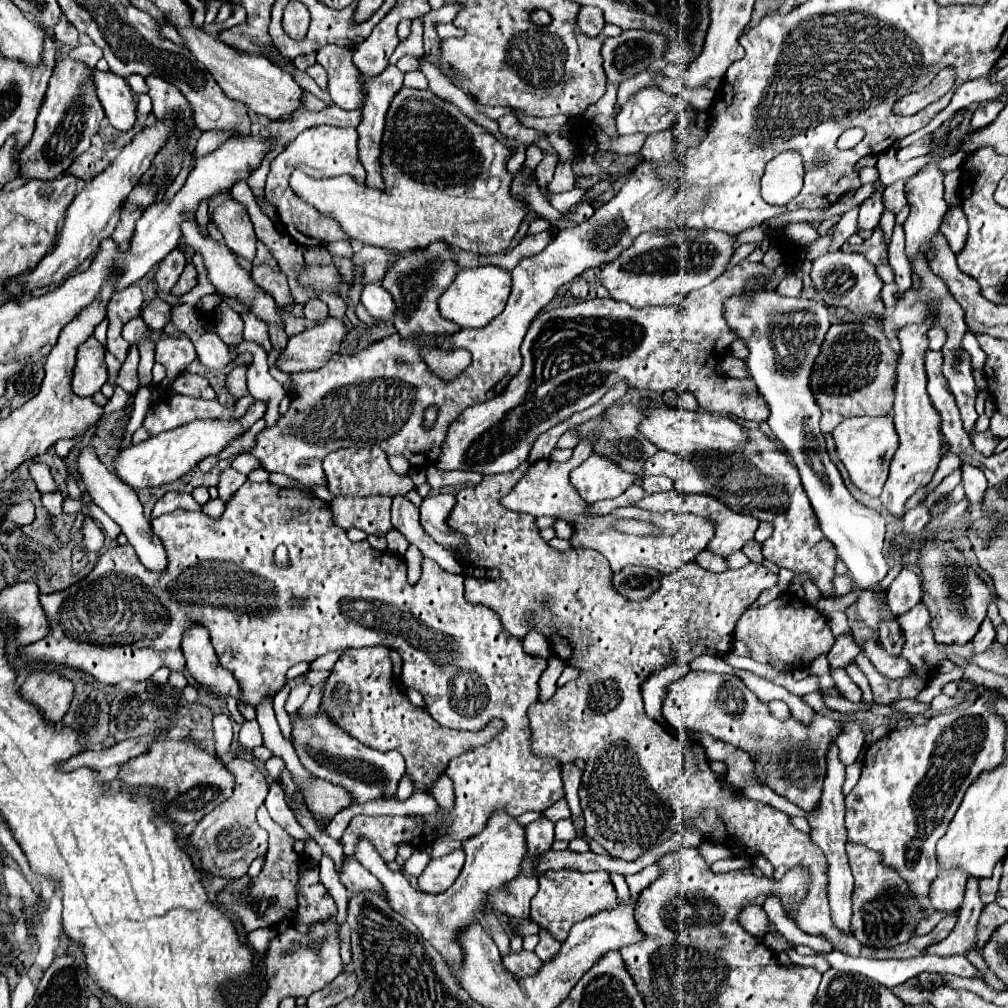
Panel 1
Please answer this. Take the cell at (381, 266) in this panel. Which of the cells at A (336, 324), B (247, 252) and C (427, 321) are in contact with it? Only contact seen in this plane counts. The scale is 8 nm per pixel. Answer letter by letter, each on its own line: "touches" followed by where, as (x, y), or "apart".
A: apart
B: apart
C: touches (388, 267)

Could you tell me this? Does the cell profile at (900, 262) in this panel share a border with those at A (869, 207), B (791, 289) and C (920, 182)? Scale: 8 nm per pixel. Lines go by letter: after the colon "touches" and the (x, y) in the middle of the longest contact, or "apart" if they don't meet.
A: apart
B: apart
C: touches (905, 244)

